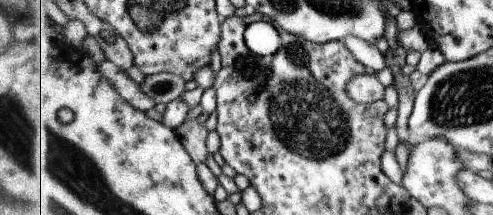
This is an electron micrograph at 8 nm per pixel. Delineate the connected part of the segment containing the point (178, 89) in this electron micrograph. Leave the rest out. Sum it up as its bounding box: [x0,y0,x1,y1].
[141,73,186,104]

